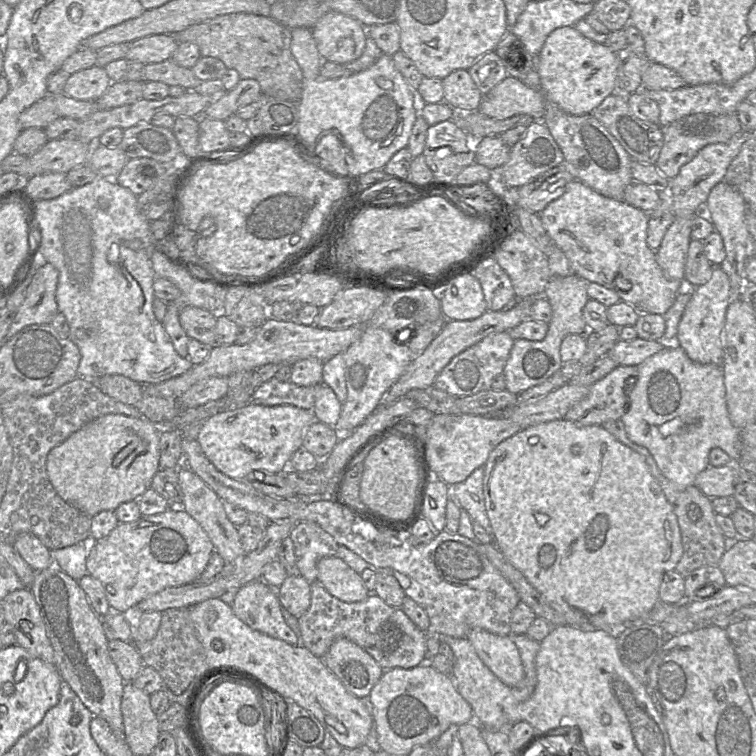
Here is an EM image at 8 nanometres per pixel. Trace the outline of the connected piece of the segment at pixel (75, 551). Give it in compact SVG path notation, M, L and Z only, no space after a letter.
M88 539L72 546L52 550L51 556L54 559L54 565L79 581L88 574L86 559L91 541L92 539Z

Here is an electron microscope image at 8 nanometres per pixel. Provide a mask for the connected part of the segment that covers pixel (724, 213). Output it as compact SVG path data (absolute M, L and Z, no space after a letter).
M724 180L716 184L710 191L706 203L701 211L708 216L714 229L721 235L726 259L724 268L729 277L730 303L740 299L740 294L746 283L744 281L744 267L750 256L752 237L747 229L746 215L748 207L742 195Z

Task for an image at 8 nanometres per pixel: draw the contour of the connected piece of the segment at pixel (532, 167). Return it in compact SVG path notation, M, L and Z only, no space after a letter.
M533 121L524 138L510 149L508 161L492 170L504 186L520 187L564 161L564 155L542 121Z

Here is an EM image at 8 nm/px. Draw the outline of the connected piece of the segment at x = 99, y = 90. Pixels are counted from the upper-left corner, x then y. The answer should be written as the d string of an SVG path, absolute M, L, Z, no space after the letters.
M95 65L70 75L63 93L76 100L96 101L111 84L104 67Z

